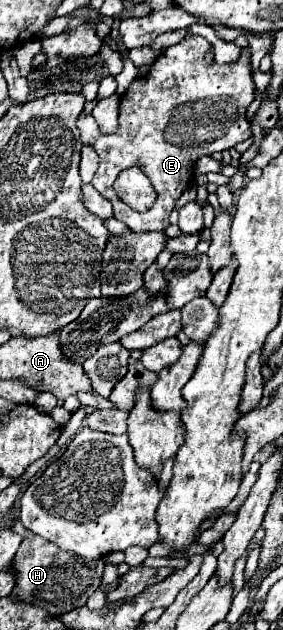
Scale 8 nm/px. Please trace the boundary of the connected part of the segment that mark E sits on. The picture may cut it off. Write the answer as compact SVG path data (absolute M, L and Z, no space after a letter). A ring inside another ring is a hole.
M187 35L181 43L163 51L151 65L147 77L137 77L121 97L119 129L115 133L103 135L92 115L84 111L77 119L83 145L93 147L99 155L99 169L91 183L113 203L115 219L123 221L131 231L165 231L175 201L193 181L195 161L215 151L233 149L251 137L251 123L245 117L247 107L255 99L249 49L243 49L237 63L213 63L207 67L203 57L209 47L203 37ZM133 165L149 177L157 191L153 207L145 213L129 209L113 189L117 173Z

